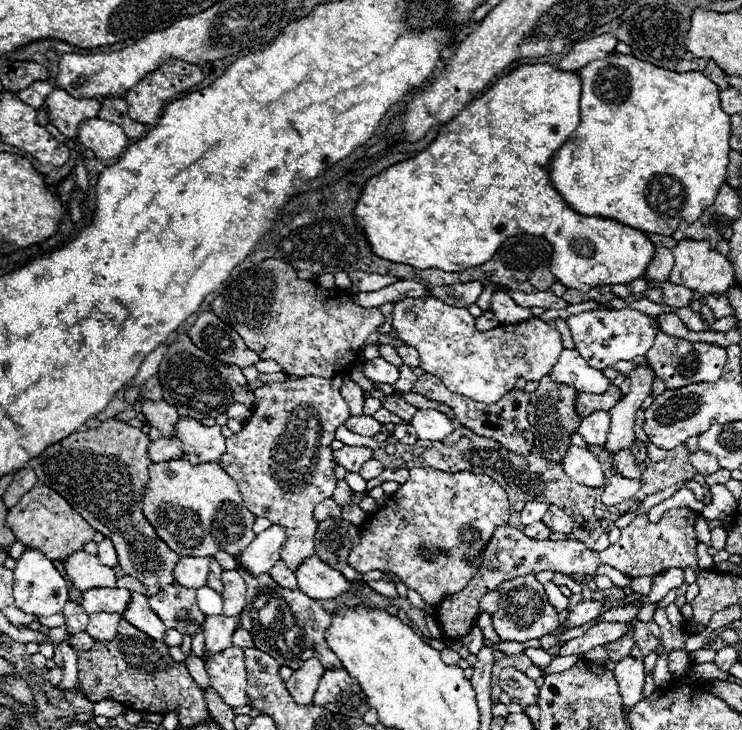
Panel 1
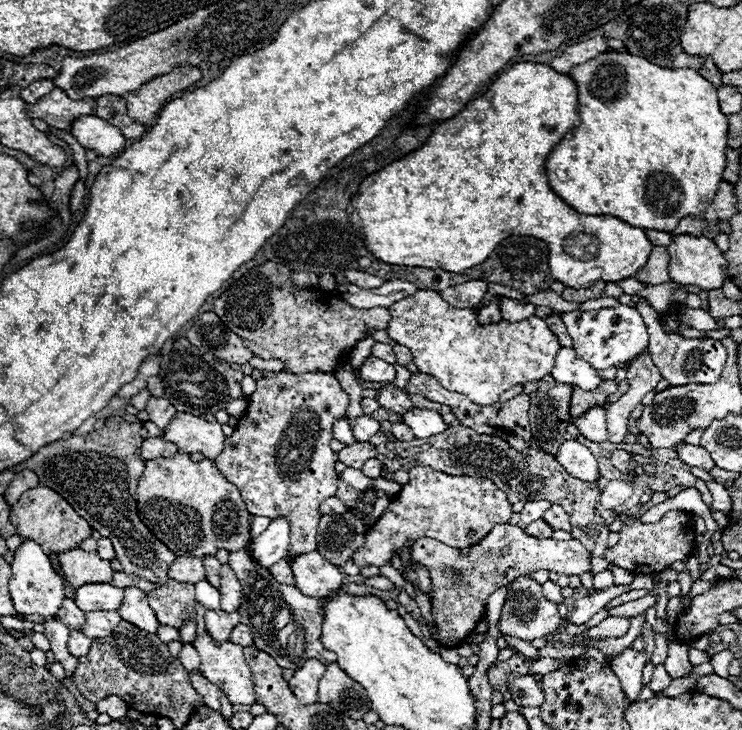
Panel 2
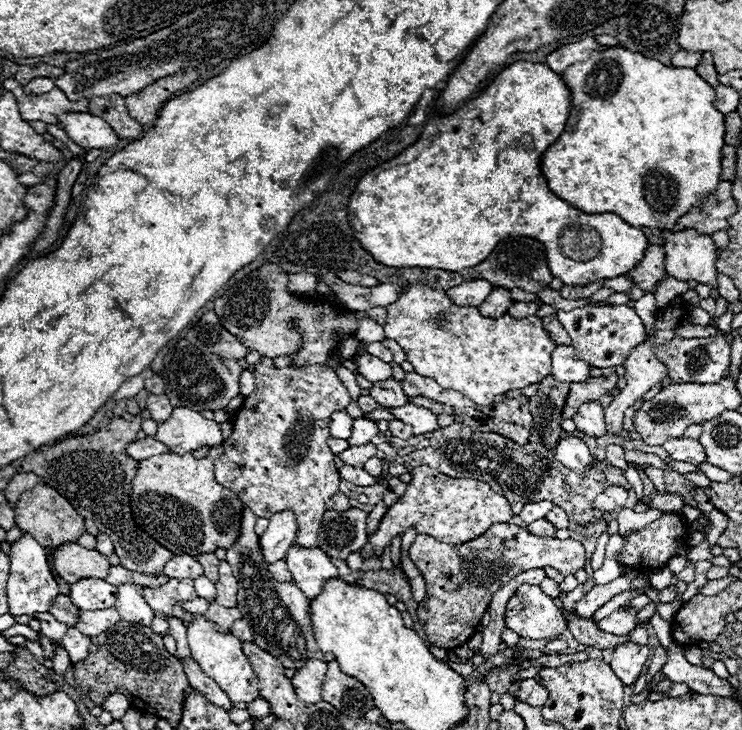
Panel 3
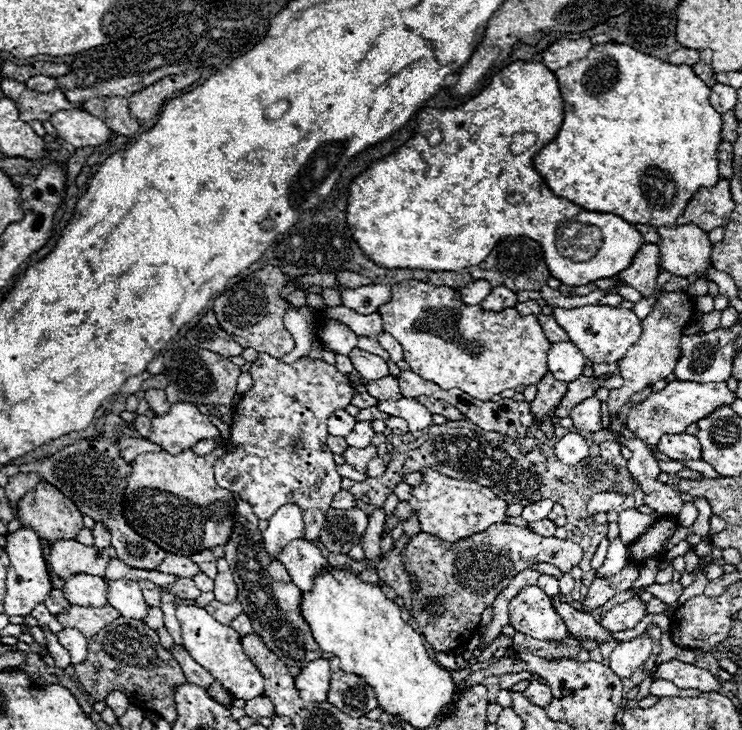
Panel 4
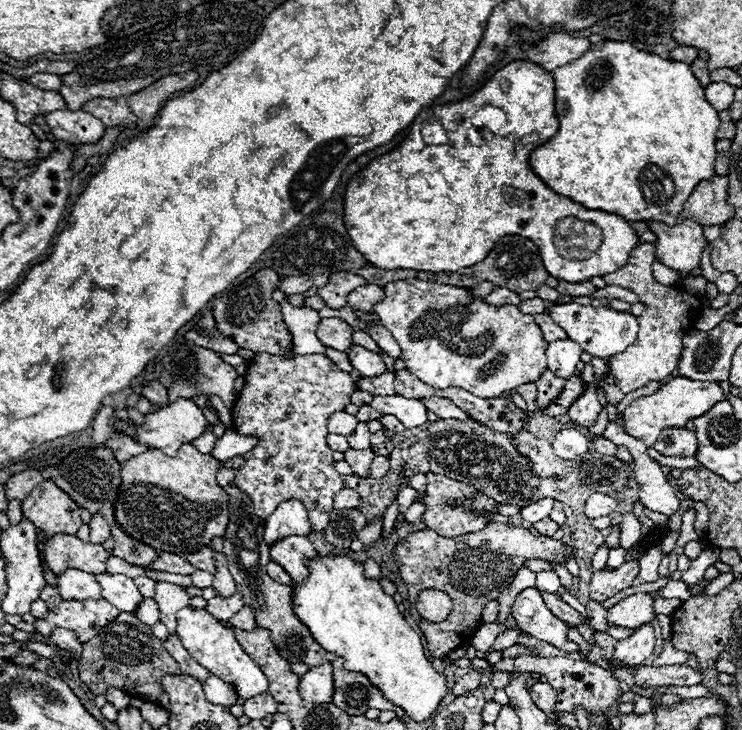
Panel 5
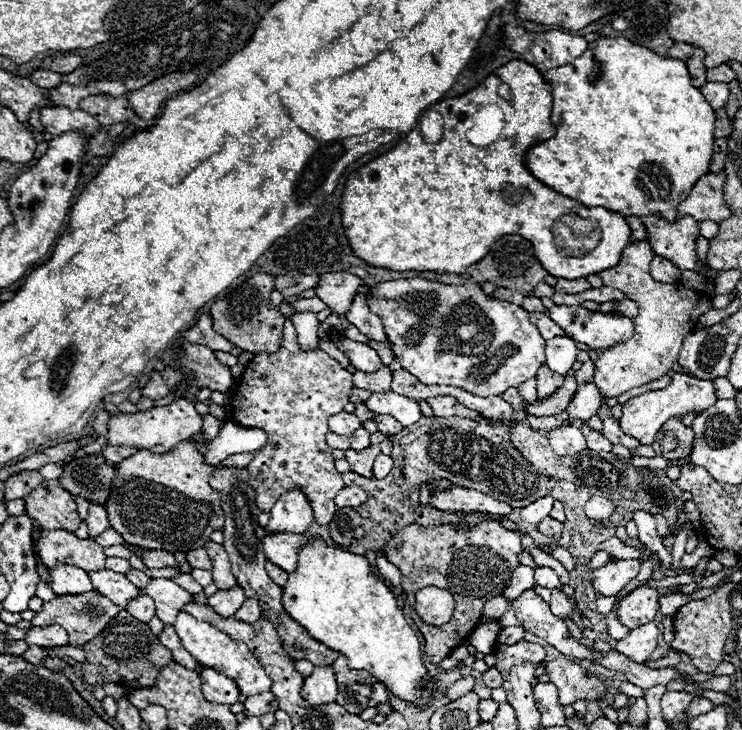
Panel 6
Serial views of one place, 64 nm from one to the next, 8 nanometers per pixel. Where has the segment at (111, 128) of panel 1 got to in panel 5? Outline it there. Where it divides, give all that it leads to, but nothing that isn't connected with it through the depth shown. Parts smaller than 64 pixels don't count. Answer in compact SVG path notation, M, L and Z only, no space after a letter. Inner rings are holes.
M54 110L48 112L44 120L56 138L76 146L98 142L106 130L98 118L88 116L88 112L82 110Z

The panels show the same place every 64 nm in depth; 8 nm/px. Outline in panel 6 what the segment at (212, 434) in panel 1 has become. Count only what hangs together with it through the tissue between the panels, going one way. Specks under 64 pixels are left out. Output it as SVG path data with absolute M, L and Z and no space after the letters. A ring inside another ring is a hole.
M178 398L170 406L158 406L148 412L110 416L108 444L124 444L124 446L136 446L136 448L168 454L172 452L172 448L176 448L178 442L190 440L200 430L202 430L202 414L196 412L194 404L188 398Z

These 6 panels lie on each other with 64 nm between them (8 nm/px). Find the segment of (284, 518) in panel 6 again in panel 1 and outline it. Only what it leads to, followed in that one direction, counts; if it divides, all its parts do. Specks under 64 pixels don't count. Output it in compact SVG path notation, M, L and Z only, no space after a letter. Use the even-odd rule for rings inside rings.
M270 526L268 530L260 532L244 552L238 554L240 566L246 568L252 576L266 574L280 560L280 548L284 540L286 540L284 528Z

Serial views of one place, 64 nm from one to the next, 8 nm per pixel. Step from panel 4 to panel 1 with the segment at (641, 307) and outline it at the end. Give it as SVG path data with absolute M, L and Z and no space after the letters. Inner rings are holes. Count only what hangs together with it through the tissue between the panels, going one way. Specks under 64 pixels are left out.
M660 332L660 336L656 336L652 348L646 352L644 358L646 358L646 364L654 370L656 378L660 378L668 390L676 390L688 384L716 382L726 364L726 350L718 346L702 344L702 342L686 342L686 340Z

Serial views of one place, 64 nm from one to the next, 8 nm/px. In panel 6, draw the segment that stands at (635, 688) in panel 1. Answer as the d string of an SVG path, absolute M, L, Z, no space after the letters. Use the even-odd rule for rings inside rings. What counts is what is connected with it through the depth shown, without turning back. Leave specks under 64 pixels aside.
M648 622L640 628L630 630L630 634L624 640L616 642L616 652L628 656L632 662L646 662L648 656L654 652L658 640L658 626L654 622Z

